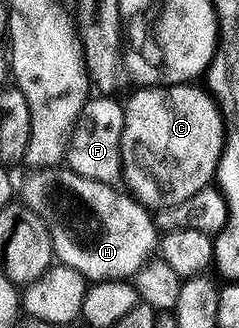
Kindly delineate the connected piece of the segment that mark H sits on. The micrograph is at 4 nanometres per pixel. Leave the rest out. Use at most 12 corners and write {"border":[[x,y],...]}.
{"border":[[69,167],[26,175],[22,204],[58,264],[134,278],[156,252],[152,210]]}

